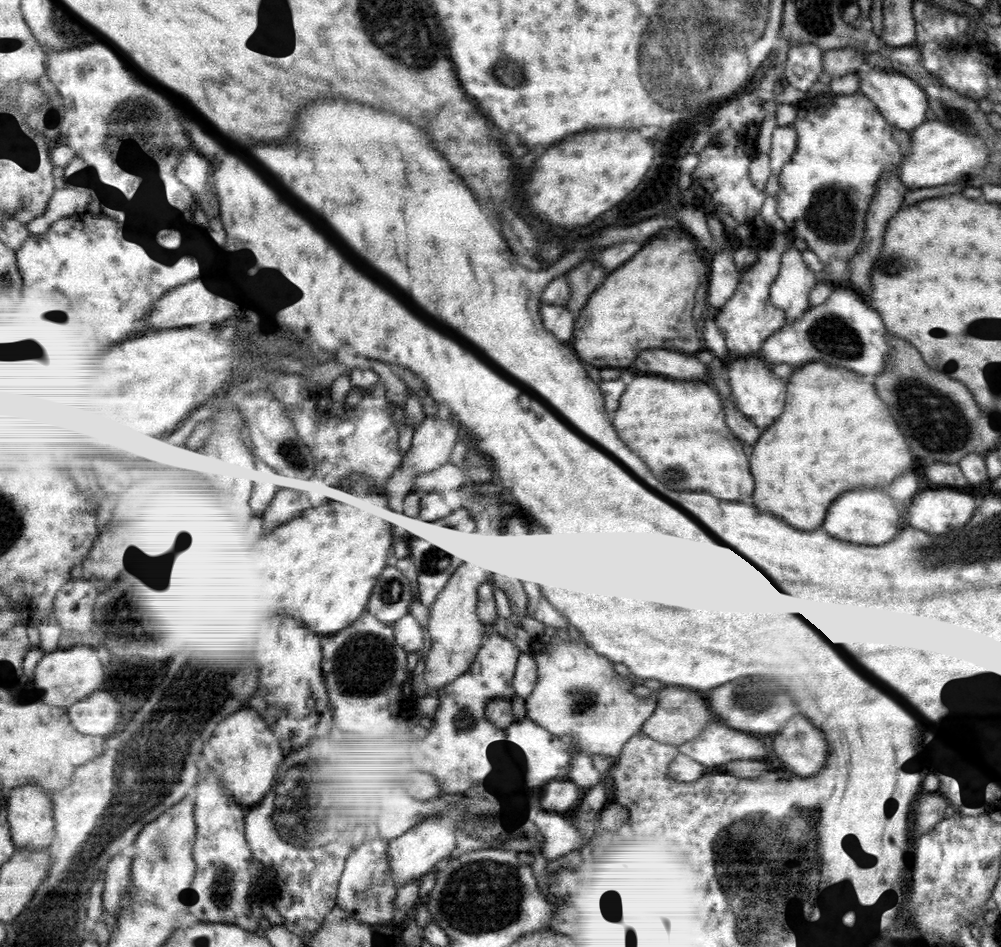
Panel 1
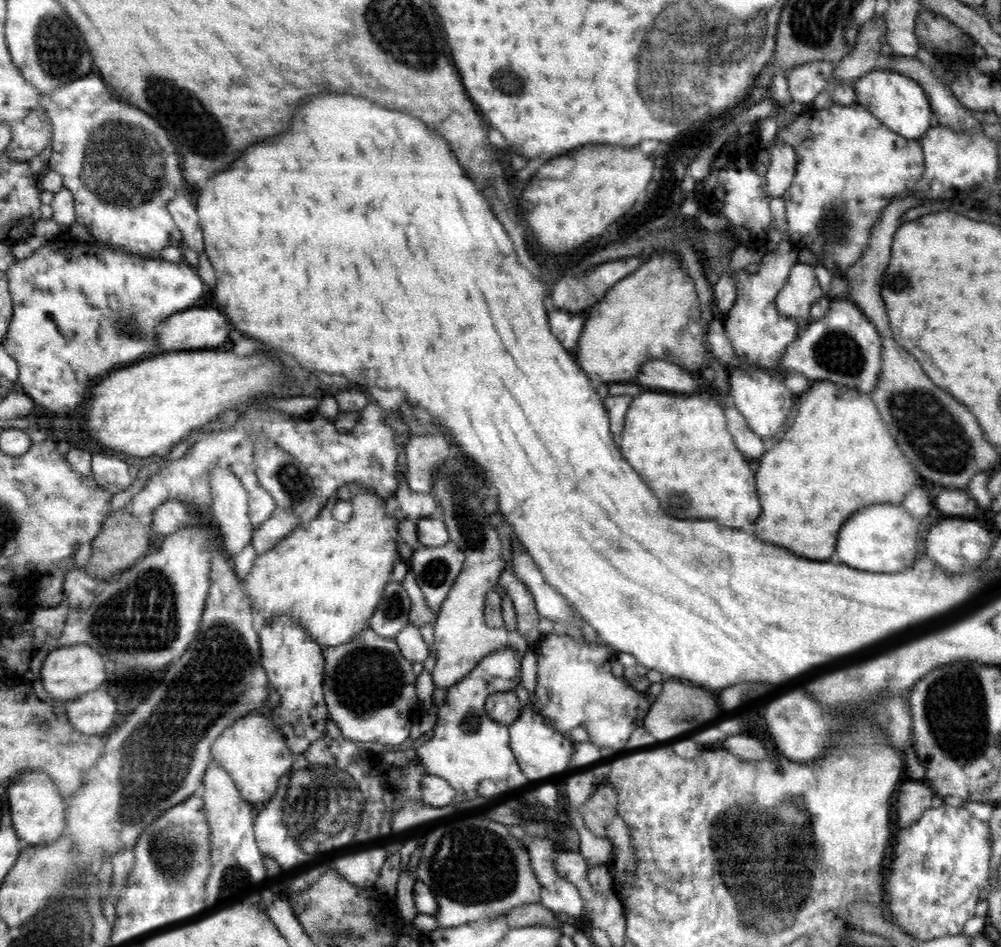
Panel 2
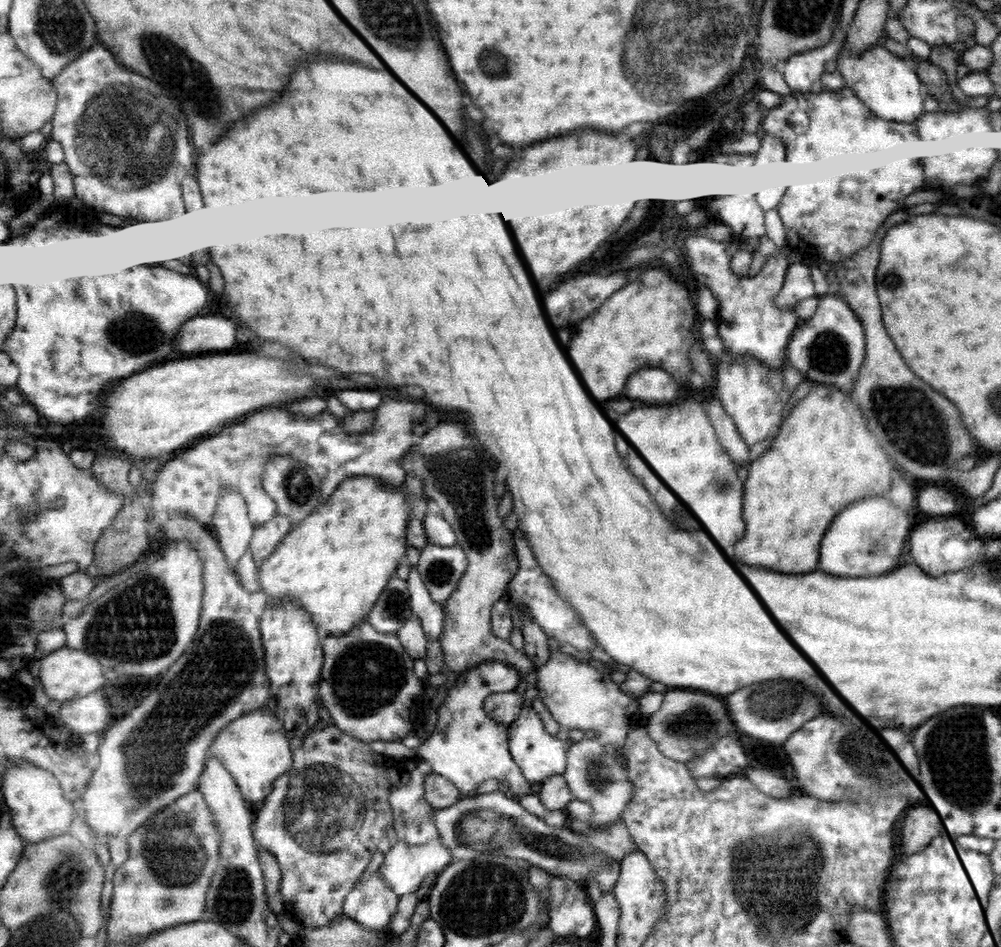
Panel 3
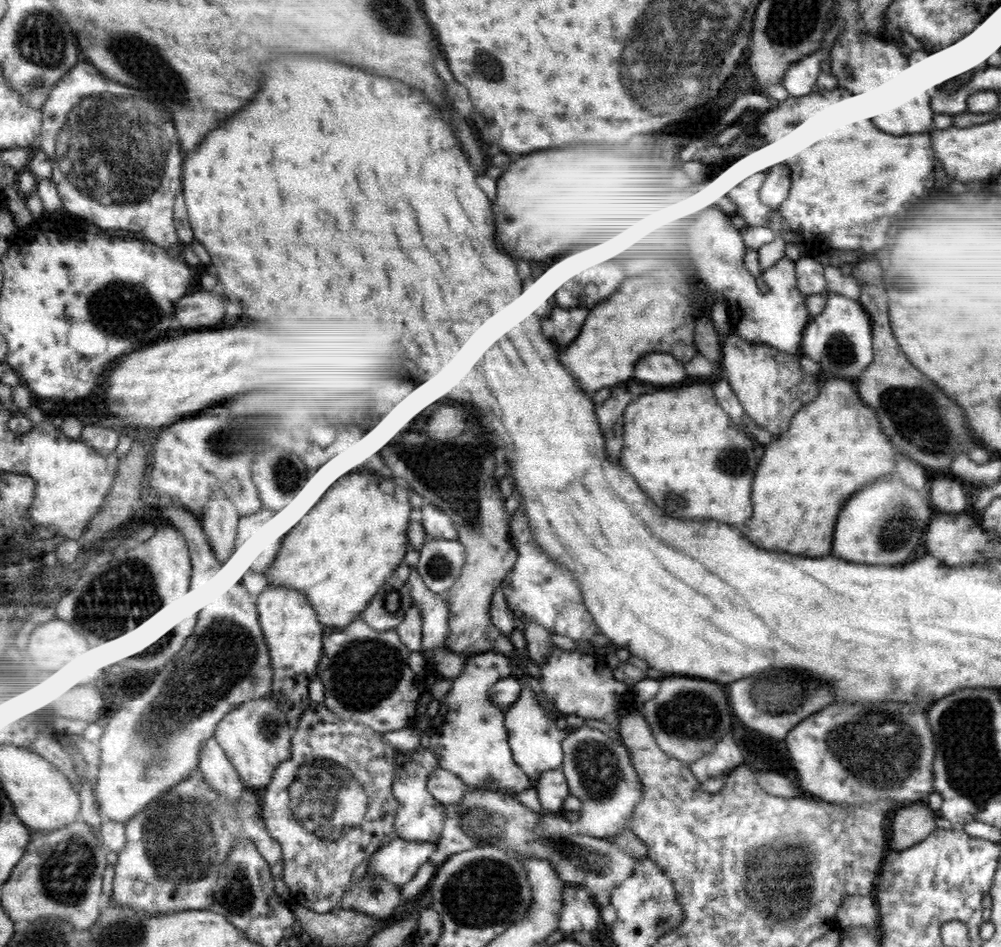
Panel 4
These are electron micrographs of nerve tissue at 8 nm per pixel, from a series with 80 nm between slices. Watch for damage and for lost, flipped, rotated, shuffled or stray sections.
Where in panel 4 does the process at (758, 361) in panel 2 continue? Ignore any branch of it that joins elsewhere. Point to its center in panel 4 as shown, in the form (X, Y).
(767, 309)

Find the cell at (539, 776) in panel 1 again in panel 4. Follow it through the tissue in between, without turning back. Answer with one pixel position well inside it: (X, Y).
(538, 746)

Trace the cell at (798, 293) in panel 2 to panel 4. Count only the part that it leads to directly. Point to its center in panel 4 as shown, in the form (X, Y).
(809, 276)

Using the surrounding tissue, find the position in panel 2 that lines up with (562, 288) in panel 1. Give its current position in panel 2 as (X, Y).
(570, 297)

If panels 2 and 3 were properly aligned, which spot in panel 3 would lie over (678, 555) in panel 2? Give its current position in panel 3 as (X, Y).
(686, 569)

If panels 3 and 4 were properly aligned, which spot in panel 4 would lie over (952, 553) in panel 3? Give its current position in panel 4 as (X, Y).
(967, 544)

